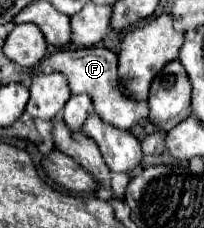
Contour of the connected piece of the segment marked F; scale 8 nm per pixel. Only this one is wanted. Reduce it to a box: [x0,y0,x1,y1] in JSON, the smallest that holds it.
[34,47,148,129]

